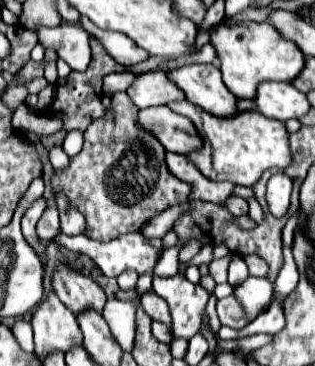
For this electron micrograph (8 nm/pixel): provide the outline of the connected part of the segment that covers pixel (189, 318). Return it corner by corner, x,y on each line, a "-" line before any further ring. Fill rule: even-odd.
155,276
153,290
169,304
173,318
173,336
189,340
201,328
201,312
207,304
209,292
181,276

